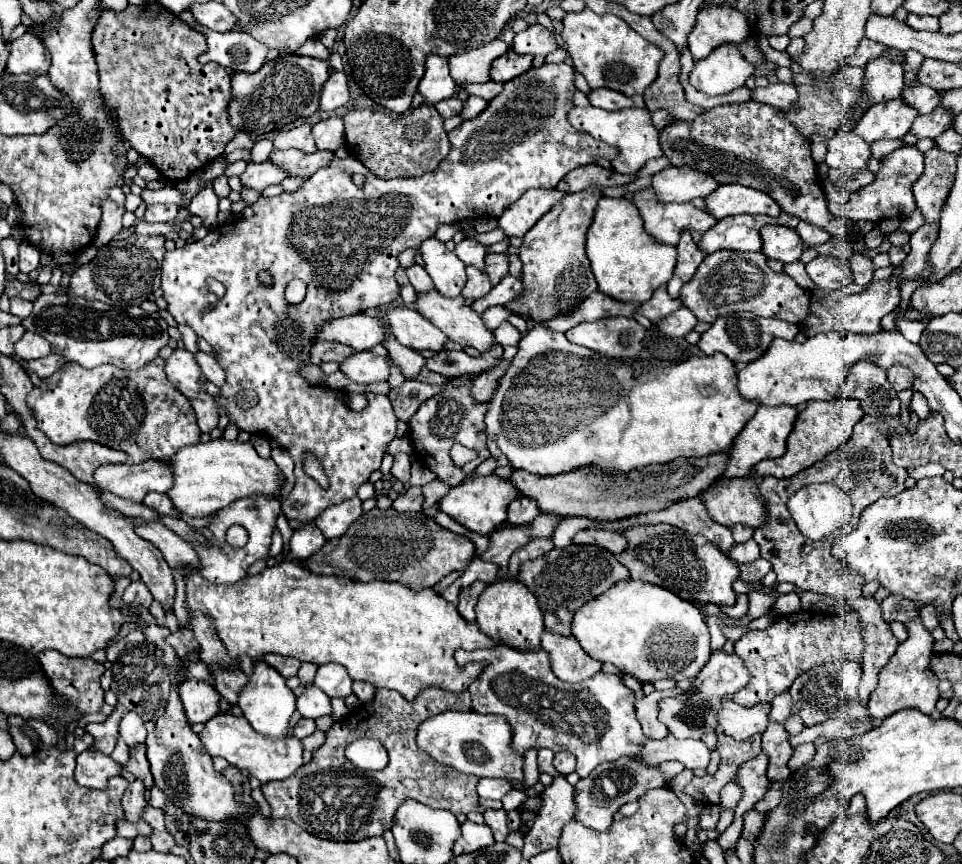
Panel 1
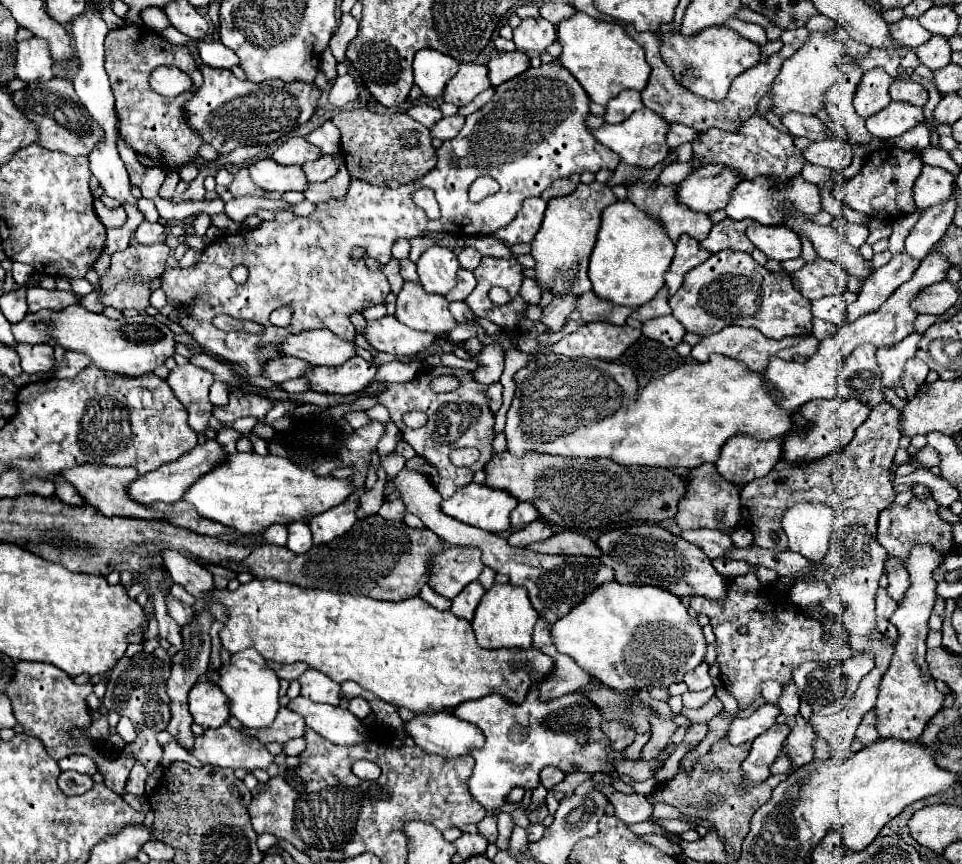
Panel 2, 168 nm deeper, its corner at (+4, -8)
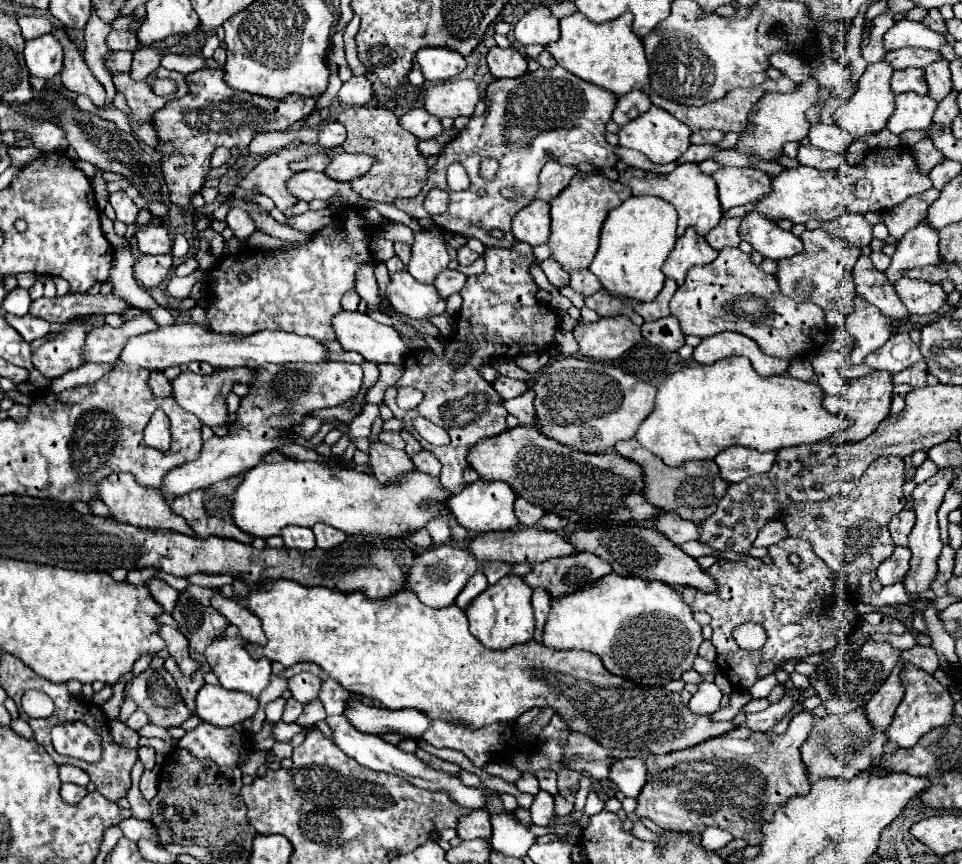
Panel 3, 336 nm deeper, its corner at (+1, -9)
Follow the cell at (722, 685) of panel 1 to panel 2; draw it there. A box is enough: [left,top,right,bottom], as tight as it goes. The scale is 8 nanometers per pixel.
[640,717,676,761]

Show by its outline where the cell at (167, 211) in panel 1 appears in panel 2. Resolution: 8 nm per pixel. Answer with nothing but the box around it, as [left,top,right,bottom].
[134,221,166,245]

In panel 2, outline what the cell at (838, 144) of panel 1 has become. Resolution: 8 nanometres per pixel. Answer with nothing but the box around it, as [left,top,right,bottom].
[802,139,852,171]

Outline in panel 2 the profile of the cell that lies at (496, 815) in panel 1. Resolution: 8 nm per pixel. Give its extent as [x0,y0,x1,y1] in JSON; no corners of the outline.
[478,813,498,843]

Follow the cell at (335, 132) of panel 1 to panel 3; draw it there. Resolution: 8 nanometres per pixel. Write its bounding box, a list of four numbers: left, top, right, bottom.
[317,120,345,150]

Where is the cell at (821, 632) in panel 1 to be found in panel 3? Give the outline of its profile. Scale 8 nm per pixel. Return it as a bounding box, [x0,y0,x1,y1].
[683,538,859,690]

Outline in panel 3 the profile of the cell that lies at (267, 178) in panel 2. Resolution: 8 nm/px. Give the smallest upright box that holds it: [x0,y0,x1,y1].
[287,170,363,206]

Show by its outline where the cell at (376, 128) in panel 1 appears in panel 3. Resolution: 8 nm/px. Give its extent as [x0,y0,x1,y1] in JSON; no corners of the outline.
[337,106,427,202]

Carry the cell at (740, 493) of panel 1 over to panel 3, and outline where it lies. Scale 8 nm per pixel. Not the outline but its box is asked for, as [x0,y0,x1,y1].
[615,438,729,524]

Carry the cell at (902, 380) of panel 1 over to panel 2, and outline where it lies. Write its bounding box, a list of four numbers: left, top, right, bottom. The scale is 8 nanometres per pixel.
[876,333,922,387]

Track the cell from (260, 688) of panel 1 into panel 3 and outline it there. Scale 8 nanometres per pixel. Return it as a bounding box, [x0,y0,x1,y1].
[205,638,271,698]

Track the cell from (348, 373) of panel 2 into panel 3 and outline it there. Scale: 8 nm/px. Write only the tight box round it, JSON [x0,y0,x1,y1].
[159,362,363,500]

